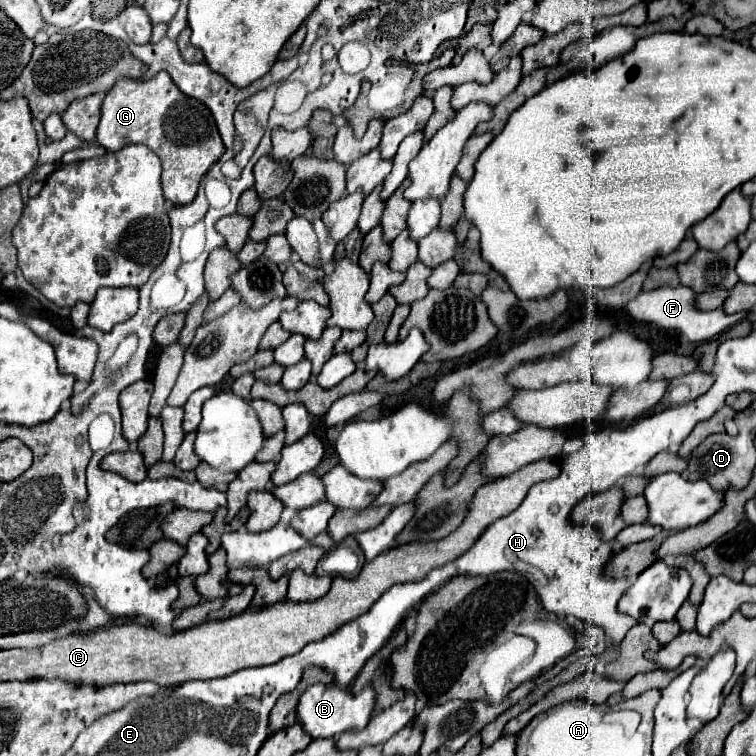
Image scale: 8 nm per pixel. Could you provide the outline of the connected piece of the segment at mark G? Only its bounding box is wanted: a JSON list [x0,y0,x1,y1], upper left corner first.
[97,72,225,204]

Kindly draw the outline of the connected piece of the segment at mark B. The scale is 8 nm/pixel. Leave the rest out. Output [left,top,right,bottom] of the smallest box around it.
[297,684,375,738]

